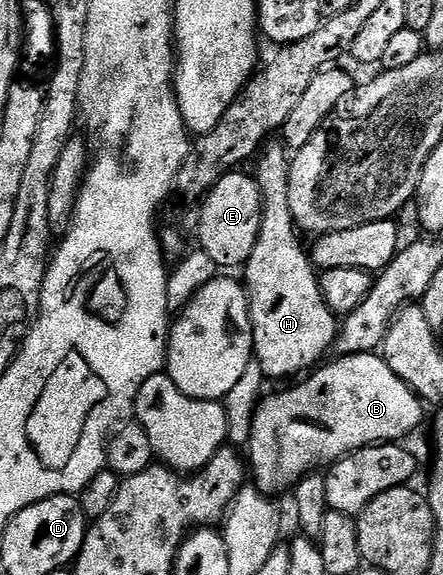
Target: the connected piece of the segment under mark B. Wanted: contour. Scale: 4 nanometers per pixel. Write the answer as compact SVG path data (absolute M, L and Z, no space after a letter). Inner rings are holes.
M339 360L343 362L328 361L325 365L318 367L305 382L279 394L275 394L267 399L267 397L259 404L255 411L254 422L251 425L250 440L247 445L247 452L251 458L253 466L253 479L256 489L262 491L268 496L275 496L277 492L285 490L290 491L296 483L304 476L312 473L316 468L327 468L339 461L340 458L347 454L352 454L354 450L360 450L366 446L377 446L380 444L395 444L406 434L411 434L423 422L424 403L418 394L414 394L409 387L404 384L393 372L393 368L389 368L389 364L382 360L376 362L367 362L371 360Z

